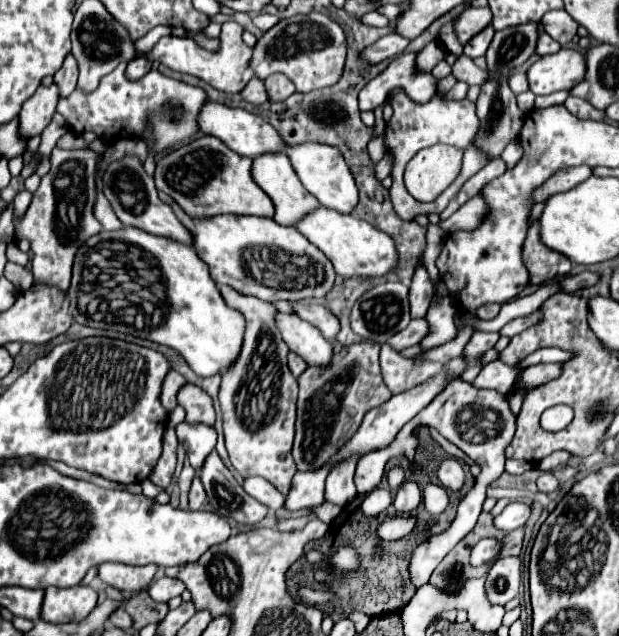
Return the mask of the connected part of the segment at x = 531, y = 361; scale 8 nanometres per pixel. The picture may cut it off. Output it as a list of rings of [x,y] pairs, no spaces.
[[[549,347],[549,349],[539,349],[535,353],[531,353],[529,357],[525,357],[521,361],[521,369],[535,365],[535,363],[565,363],[573,357],[573,351],[563,351],[557,347]]]

